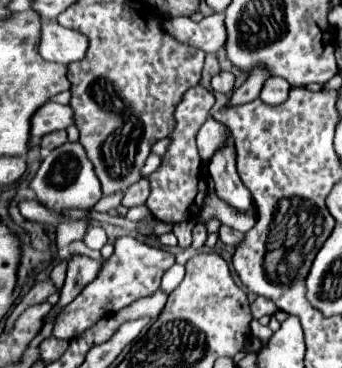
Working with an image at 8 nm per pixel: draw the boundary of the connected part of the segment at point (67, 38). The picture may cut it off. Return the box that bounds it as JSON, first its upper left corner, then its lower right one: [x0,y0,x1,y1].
[39,20,87,64]

